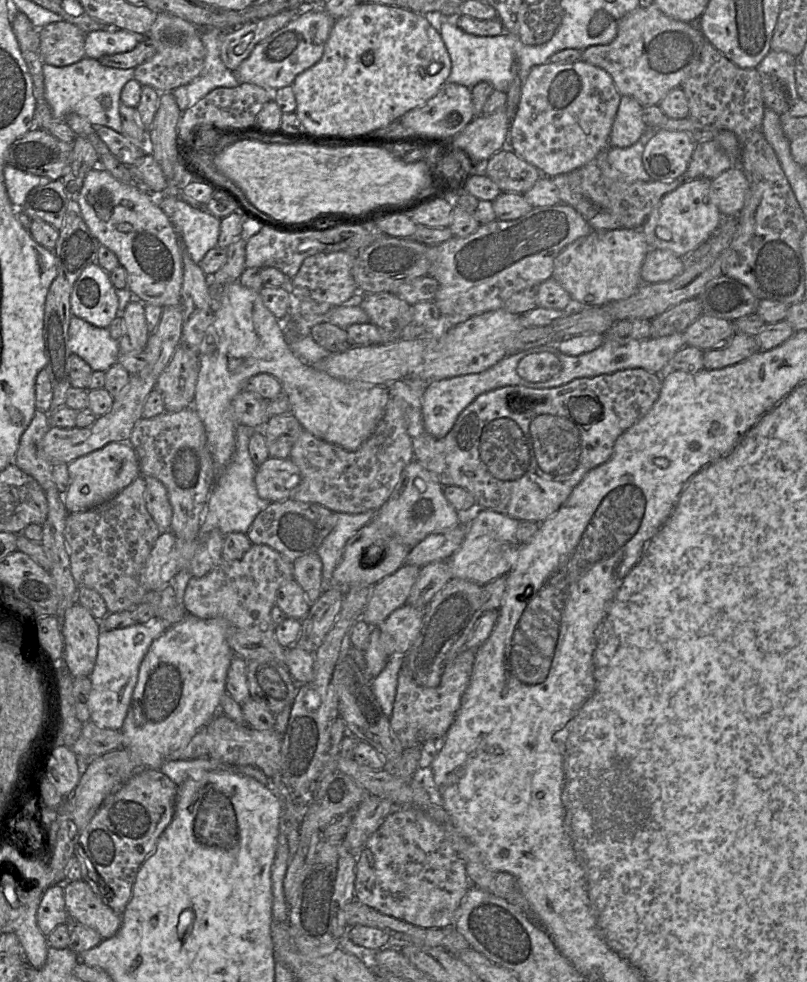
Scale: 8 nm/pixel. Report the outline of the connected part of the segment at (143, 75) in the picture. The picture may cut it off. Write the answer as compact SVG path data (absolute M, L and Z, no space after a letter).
M157 13L155 22L144 36L153 42L156 52L134 69L134 79L142 86L151 86L159 92L172 92L200 75L204 67L205 48L197 26L169 13Z

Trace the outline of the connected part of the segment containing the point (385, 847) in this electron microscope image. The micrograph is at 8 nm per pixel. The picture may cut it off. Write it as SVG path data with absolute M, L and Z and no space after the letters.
M397 807L387 815L358 853L355 874L355 898L358 901L382 914L422 928L453 926L456 913L471 885L465 864L444 831L426 814L412 807Z

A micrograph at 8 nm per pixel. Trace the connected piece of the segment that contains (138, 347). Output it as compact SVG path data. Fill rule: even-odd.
M131 301L124 313L124 334L118 340L121 353L141 352L145 349L150 333L147 329L144 304Z

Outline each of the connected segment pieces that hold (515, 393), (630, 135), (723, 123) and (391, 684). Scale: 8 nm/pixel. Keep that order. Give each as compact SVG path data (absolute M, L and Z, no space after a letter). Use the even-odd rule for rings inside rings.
M641 368L620 370L611 374L601 374L594 377L576 378L564 385L552 388L529 388L526 386L504 386L479 395L458 416L452 429L443 438L435 438L430 435L423 424L422 419L422 397L427 388L427 382L416 376L398 379L387 386L390 397L398 397L405 403L405 421L408 434L412 440L414 457L424 468L426 468L442 486L459 486L467 490L475 499L477 509L493 510L506 514L519 521L533 521L540 524L552 516L560 506L567 500L573 489L580 483L584 476L595 467L605 463L613 453L617 438L628 428L644 417L657 400L661 387L662 375L648 372ZM587 396L597 401L601 406L601 415L598 419L588 425L577 423L570 414L569 403L572 398Z
M622 96L609 138L610 147L626 148L642 137L648 137L652 130L643 121L644 107L629 96Z
M705 41L701 50L700 62L690 76L680 86L688 100L689 117L719 130L733 132L742 142L752 133L762 130L764 101L762 86L756 68L740 68L718 51L709 41Z
M392 655L380 674L371 681L371 689L383 713L387 717L392 715L398 684L398 674L404 661L405 655Z

